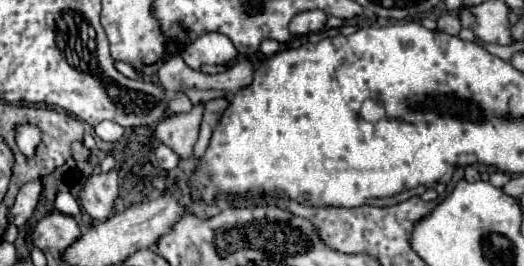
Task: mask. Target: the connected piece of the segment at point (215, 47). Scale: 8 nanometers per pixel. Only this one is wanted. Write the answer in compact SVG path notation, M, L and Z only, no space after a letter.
M219 32L199 36L195 42L185 46L185 52L181 50L179 54L185 54L185 64L193 70L199 70L203 64L229 64L239 56L233 42Z

